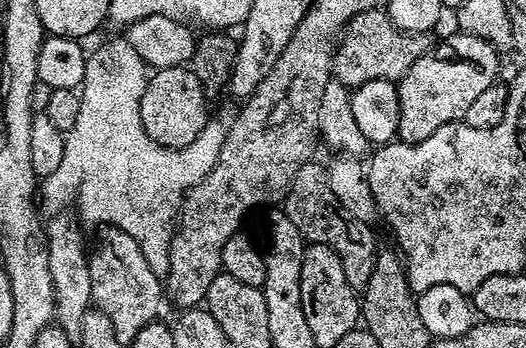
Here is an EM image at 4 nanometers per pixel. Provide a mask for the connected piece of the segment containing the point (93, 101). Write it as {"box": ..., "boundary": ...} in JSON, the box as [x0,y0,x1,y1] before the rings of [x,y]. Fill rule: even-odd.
{"box":[44,39,235,279],"boundary":[[[124,39],[118,41],[109,41],[102,49],[97,49],[94,53],[90,52],[85,59],[85,70],[83,71],[83,83],[79,90],[81,94],[81,102],[79,103],[79,116],[75,118],[75,127],[71,127],[71,131],[65,134],[65,146],[63,147],[63,160],[59,162],[59,168],[44,178],[45,197],[49,201],[54,201],[57,205],[74,205],[77,208],[76,216],[82,222],[86,221],[89,225],[101,225],[100,227],[112,227],[114,229],[122,229],[127,235],[131,235],[131,239],[135,239],[135,243],[139,243],[139,247],[143,251],[143,255],[147,259],[147,263],[151,263],[151,271],[155,271],[155,275],[162,279],[168,278],[169,268],[171,267],[171,245],[173,243],[173,235],[175,232],[175,222],[178,220],[181,212],[181,205],[185,201],[185,195],[191,187],[195,187],[195,183],[199,183],[211,171],[211,167],[215,167],[215,163],[219,159],[219,151],[223,151],[223,143],[227,139],[227,131],[231,127],[235,113],[231,108],[221,109],[217,114],[210,116],[205,122],[203,131],[199,131],[199,135],[195,139],[195,143],[187,143],[187,147],[182,149],[168,149],[159,143],[155,143],[155,139],[151,139],[151,135],[147,135],[147,131],[143,127],[143,119],[141,118],[141,96],[147,87],[150,74],[147,72],[145,58],[141,57],[131,47],[131,43]]]}

